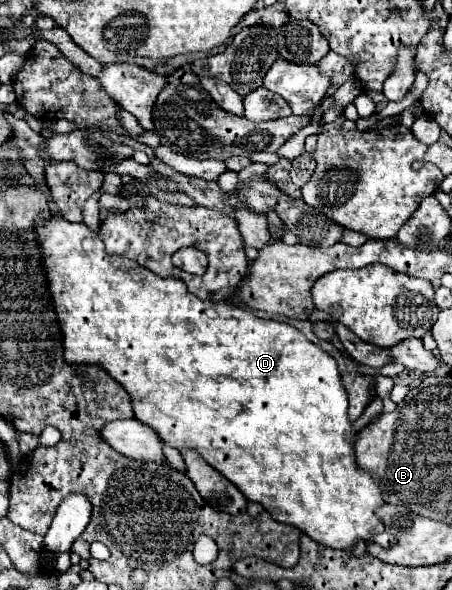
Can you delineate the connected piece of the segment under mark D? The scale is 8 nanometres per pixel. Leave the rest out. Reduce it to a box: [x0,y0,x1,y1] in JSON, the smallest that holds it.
[38,215,398,551]

